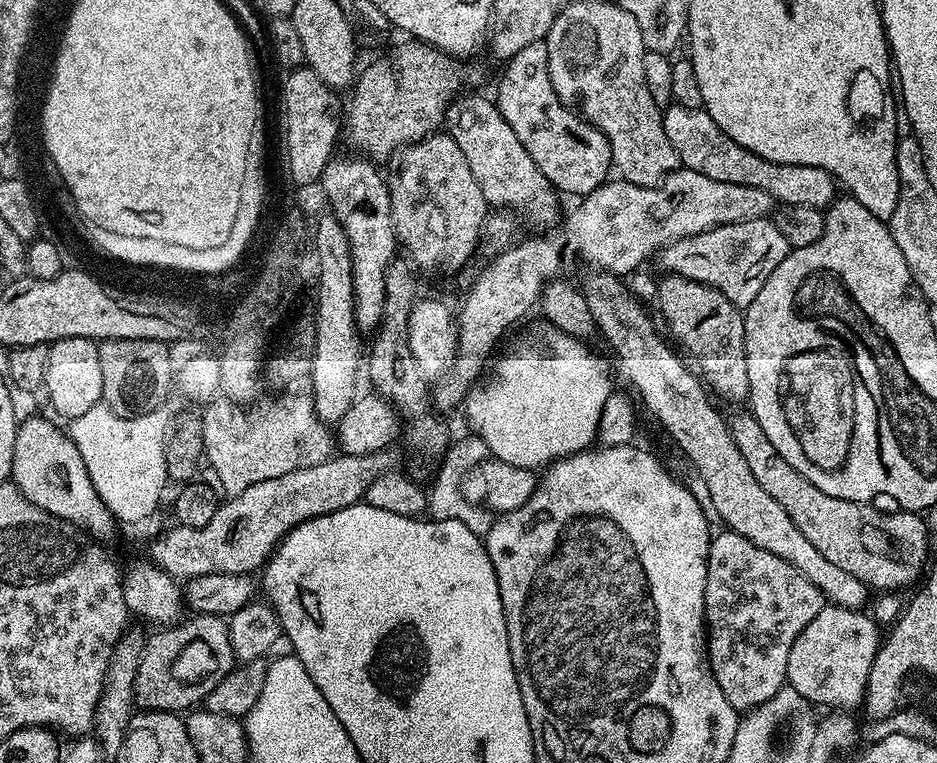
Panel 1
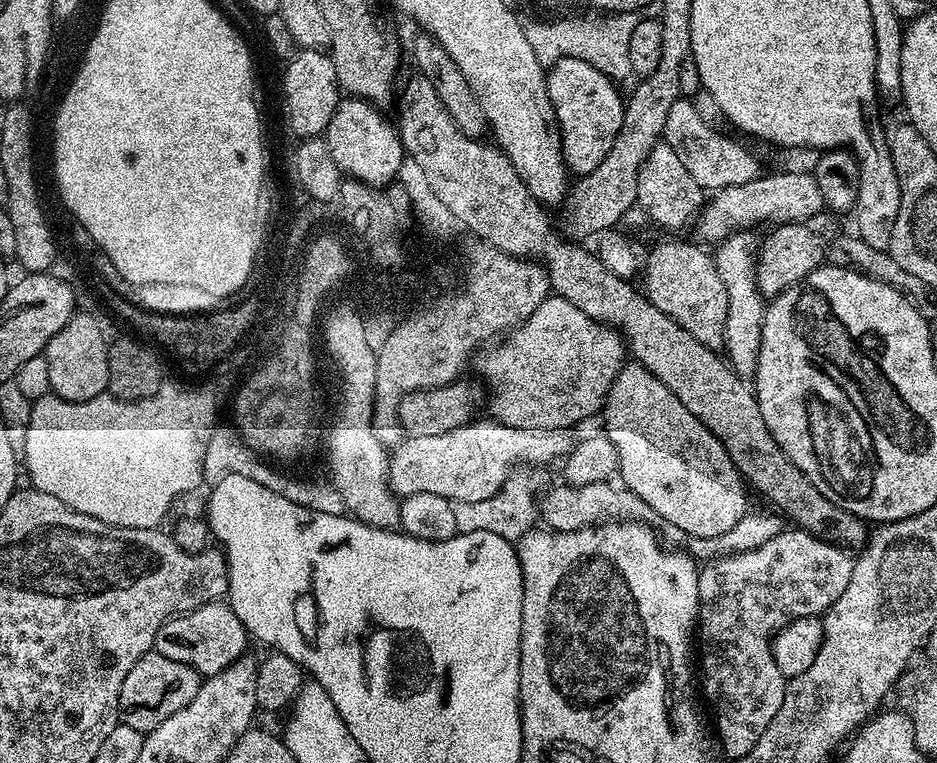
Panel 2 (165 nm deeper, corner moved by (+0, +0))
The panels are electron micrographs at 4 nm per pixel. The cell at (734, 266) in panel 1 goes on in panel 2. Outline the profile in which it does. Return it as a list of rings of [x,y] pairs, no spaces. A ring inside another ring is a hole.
[[[821,210],[817,216],[811,216],[805,220],[792,220],[788,224],[778,224],[771,229],[768,241],[755,253],[756,261],[756,289],[761,296],[771,298],[779,292],[785,292],[790,286],[794,286],[806,274],[825,263],[828,248],[838,235],[835,215]]]

